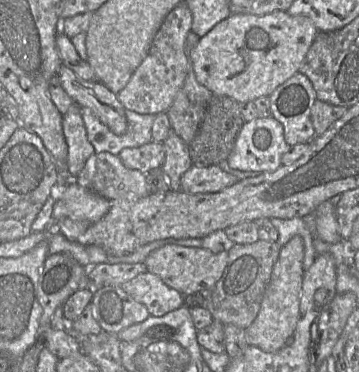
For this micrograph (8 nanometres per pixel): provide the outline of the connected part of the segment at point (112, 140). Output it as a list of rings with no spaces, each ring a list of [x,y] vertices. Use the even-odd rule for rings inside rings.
[[[81,109],[82,118],[87,131],[87,137],[93,146],[95,153],[109,152],[119,156],[120,152],[125,148],[137,148],[144,144],[137,145],[138,140],[133,140],[133,135],[118,136],[114,134],[107,126],[101,125],[97,121],[97,117],[88,109]]]

